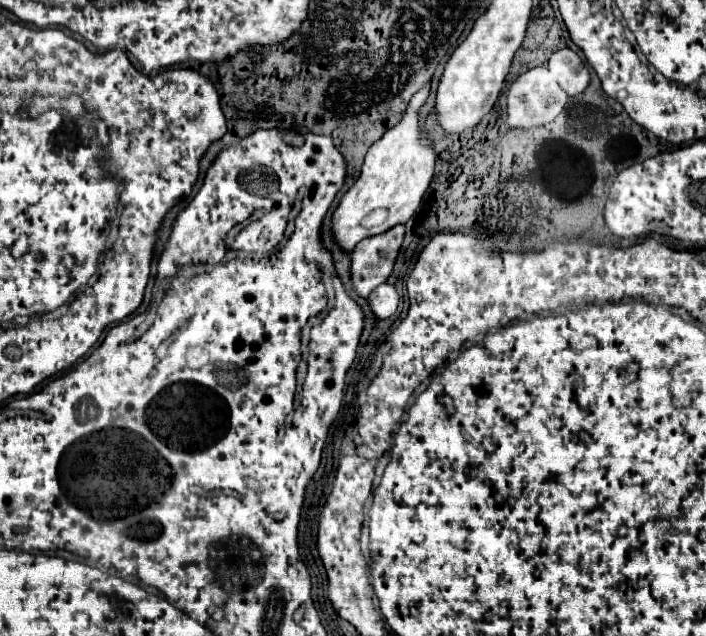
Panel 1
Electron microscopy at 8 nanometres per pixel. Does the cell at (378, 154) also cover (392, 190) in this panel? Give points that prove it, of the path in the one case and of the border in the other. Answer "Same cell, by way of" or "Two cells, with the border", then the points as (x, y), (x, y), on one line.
Same cell, by way of (382, 171)

